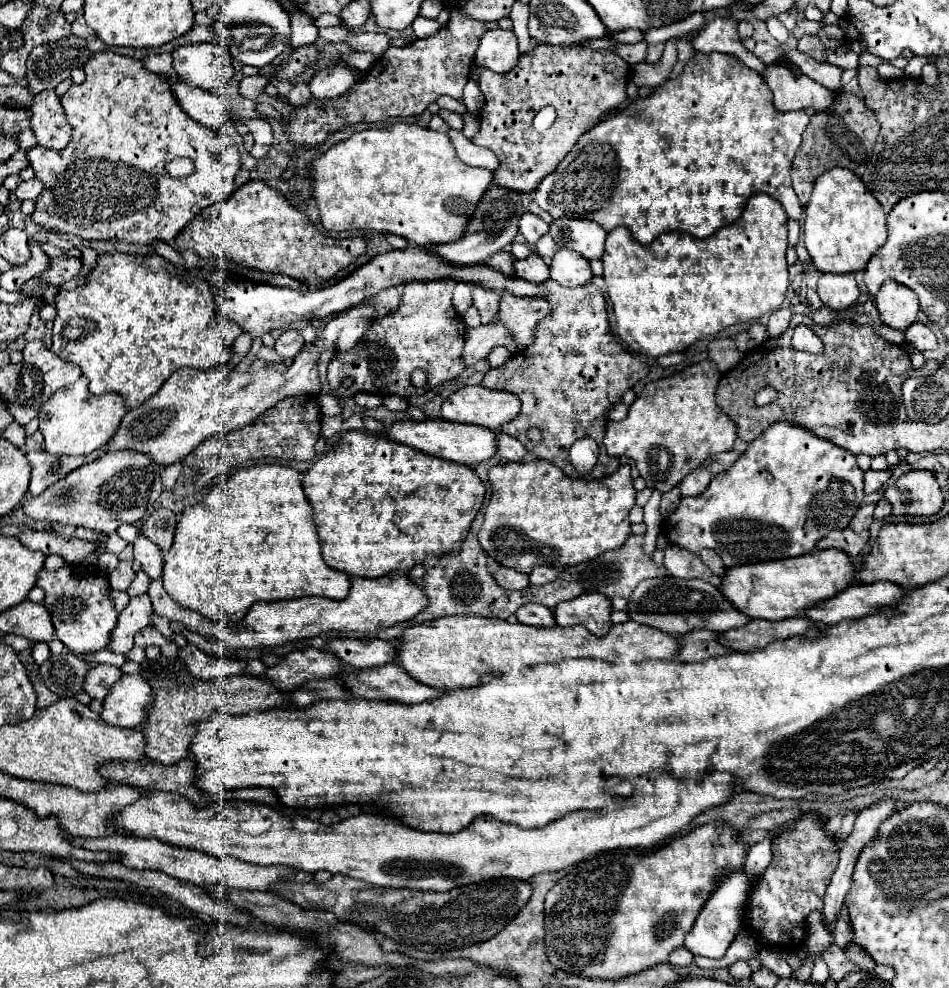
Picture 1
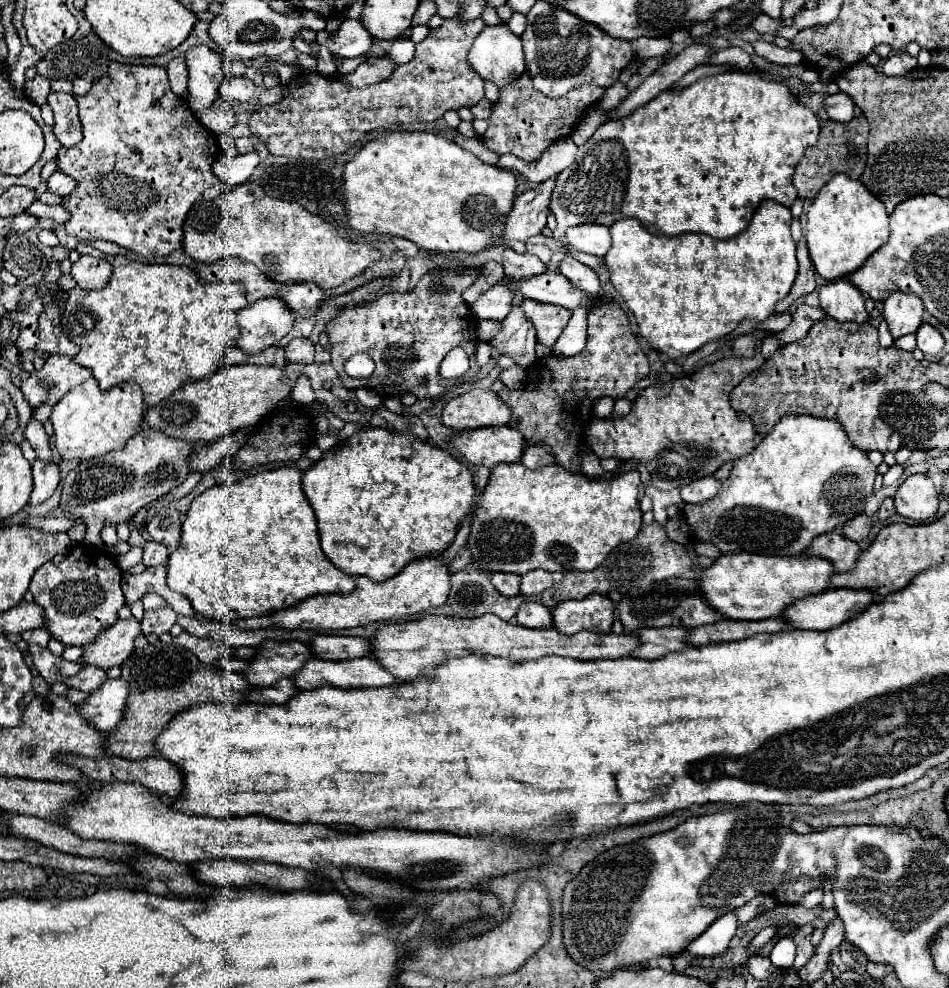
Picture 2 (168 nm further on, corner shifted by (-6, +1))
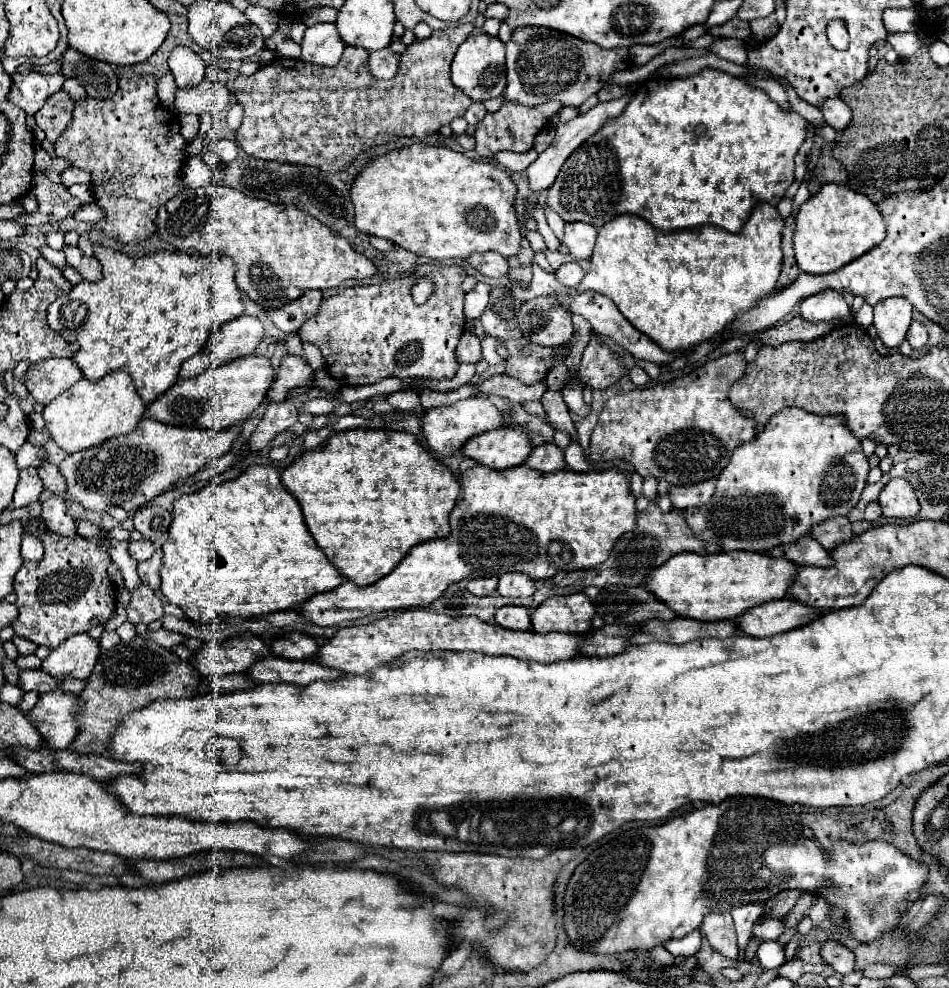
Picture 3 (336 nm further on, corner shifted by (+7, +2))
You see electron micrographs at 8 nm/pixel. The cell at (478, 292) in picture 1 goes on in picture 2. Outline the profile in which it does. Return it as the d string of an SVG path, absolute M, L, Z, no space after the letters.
M493 320L479 322L479 326L477 326L479 342L491 342L491 338L499 332L499 326L501 326L501 322L493 322Z

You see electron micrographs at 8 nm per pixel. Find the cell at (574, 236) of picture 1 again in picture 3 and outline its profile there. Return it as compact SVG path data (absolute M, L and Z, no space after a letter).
M566 223L564 245L576 261L590 259L596 245L596 229L586 223Z

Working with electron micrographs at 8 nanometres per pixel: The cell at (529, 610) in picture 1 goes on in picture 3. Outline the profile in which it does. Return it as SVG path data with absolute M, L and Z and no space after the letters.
M506 605L506 607L500 607L494 615L496 623L500 627L506 627L506 629L520 629L520 631L528 631L532 627L530 623L530 613L526 607L520 607L520 605Z

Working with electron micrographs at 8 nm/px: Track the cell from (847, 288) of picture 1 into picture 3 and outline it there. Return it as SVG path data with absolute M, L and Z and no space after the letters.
M820 291L812 297L806 297L800 303L800 313L808 321L824 323L848 323L850 307L838 291Z

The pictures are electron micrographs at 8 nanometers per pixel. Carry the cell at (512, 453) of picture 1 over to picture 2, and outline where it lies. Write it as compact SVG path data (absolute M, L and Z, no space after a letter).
M527 446L525 452L523 452L521 462L527 468L543 468L543 466L555 464L555 458L551 458L551 454L543 446Z

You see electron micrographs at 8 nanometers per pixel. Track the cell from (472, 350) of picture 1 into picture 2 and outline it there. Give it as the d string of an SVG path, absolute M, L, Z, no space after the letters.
M513 306L501 322L499 334L491 340L491 346L511 356L521 368L529 368L535 362L535 326L523 314L521 306Z

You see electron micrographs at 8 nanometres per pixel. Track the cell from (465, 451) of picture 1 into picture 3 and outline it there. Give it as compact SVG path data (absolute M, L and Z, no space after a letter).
M498 427L496 431L486 431L472 441L462 445L462 455L474 459L480 465L492 469L508 469L526 461L530 455L530 439L524 429L518 427Z

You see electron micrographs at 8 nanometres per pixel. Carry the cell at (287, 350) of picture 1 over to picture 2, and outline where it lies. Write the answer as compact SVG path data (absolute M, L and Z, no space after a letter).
M295 338L285 346L285 358L287 362L299 362L299 364L311 364L313 362L313 344L307 338Z

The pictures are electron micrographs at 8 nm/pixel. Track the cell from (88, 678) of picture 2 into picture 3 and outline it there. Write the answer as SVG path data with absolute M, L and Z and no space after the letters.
M42 669L38 671L22 671L20 673L20 687L24 691L38 691L38 693L48 693L60 687L62 681L58 681L56 677L50 677L48 673L42 673Z

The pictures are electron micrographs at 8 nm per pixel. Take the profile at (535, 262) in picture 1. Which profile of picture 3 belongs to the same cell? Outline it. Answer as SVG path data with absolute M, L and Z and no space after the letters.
M488 251L488 253L474 253L468 263L478 269L482 275L488 275L488 277L506 277L508 275L508 259L502 257L500 253L494 253L494 251Z

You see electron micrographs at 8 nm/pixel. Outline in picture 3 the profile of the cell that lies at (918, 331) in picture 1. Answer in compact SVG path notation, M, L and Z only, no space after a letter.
M912 321L910 329L908 329L908 335L906 335L906 341L912 345L912 349L922 349L928 341L926 327L920 321Z

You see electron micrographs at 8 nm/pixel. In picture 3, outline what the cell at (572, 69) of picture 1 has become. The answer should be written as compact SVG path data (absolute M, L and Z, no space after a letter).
M506 101L502 103L500 111L486 115L478 125L476 125L476 153L480 157L494 157L494 153L498 151L514 151L514 153L524 153L528 149L532 149L536 135L552 121L552 117L560 111L562 107L558 103L542 103L536 107L526 107L526 105L518 105L514 101Z

